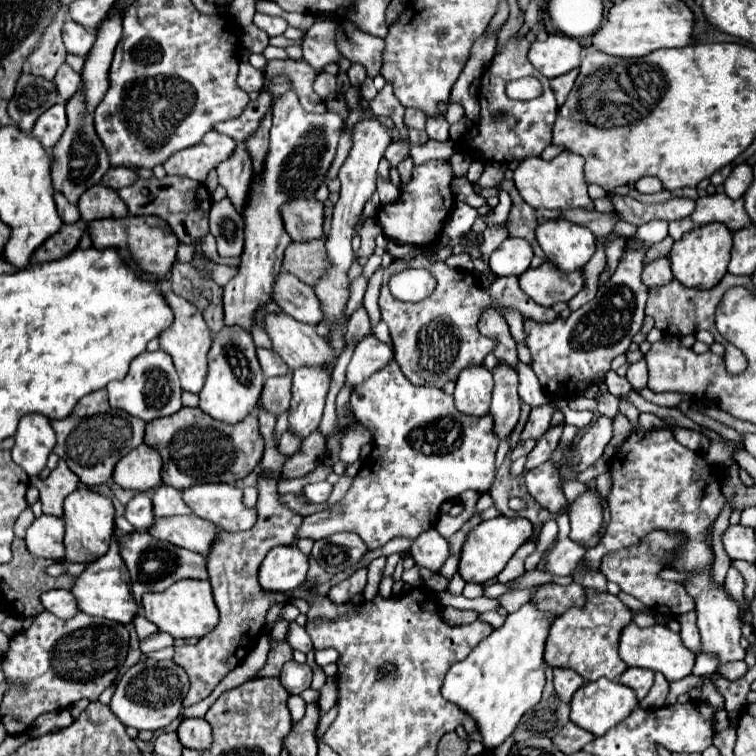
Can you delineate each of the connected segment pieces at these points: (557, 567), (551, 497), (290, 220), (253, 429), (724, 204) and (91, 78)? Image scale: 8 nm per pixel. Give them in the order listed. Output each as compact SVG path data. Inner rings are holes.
M566 512L559 515L556 522L559 530L556 545L544 551L546 571L552 575L570 575L586 551L569 538L570 523Z
M548 461L526 473L526 487L530 495L552 513L560 513L566 507L566 497L558 487L558 483L560 483L560 477L554 465Z
M292 199L282 207L282 219L292 241L310 241L324 237L322 203L312 199Z
M182 407L166 419L154 419L154 423L148 423L144 441L162 455L162 483L176 489L186 489L198 483L236 483L252 473L260 463L264 449L254 413L242 423L230 425L218 423L218 419L210 419L202 409L190 407Z
M714 193L714 195L700 197L696 201L696 209L690 219L696 225L718 221L718 223L724 223L730 231L738 231L752 223L744 211L744 201L730 199L726 193Z
M114 15L102 23L102 29L96 35L96 43L90 49L84 69L82 69L82 83L86 93L88 111L94 111L100 99L108 89L108 69L112 61L112 53L116 43L122 35L122 17Z

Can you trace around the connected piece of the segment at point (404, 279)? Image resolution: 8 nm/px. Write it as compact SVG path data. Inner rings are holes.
M406 269L390 279L390 291L400 301L422 301L436 287L436 279L426 269Z

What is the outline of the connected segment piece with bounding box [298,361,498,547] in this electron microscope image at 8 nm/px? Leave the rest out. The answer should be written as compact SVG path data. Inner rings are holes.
M392 361L390 365L386 365L382 371L378 371L376 375L372 375L366 383L358 385L352 389L352 397L350 397L350 405L354 409L354 415L358 417L358 421L368 427L374 435L374 447L372 447L372 453L368 455L370 461L366 461L360 469L360 473L354 477L354 483L350 487L350 491L346 493L346 497L342 501L338 501L334 507L326 509L326 511L318 511L318 513L312 513L312 515L306 515L304 521L302 521L302 527L298 529L298 539L324 539L326 535L332 535L336 531L350 531L350 533L356 533L360 535L360 539L364 543L378 543L380 547L384 543L388 543L390 539L394 537L408 537L408 539L414 539L418 537L422 531L426 529L432 529L438 521L438 511L440 511L440 505L442 501L446 499L456 499L460 493L464 493L466 489L480 489L480 491L486 491L490 489L490 483L494 481L494 473L496 473L496 467L494 467L494 455L496 455L496 449L498 449L498 439L492 435L492 417L490 415L484 415L482 419L474 419L474 417L468 417L468 415L462 415L460 411L454 411L454 399L452 395L446 395L442 389L438 387L416 387L412 385L400 371L398 363Z

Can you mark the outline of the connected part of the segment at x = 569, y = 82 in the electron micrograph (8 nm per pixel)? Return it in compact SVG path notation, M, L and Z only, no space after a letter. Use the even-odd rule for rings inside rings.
M574 69L574 71L566 73L566 75L560 75L560 77L556 77L556 79L550 81L552 91L554 91L554 95L556 95L556 101L558 101L558 107L564 105L564 101L566 101L566 97L568 97L570 89L572 89L572 85L574 85L576 75L578 75L578 69Z

